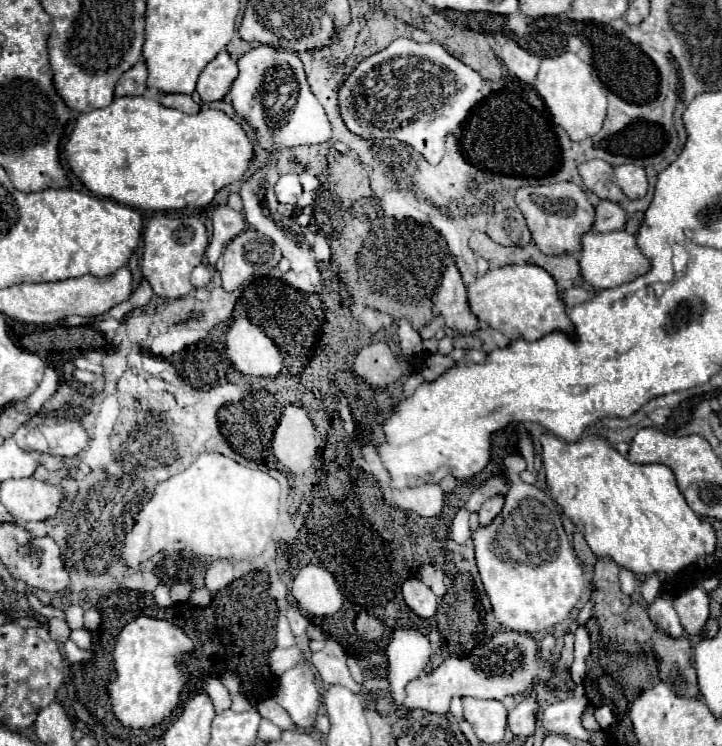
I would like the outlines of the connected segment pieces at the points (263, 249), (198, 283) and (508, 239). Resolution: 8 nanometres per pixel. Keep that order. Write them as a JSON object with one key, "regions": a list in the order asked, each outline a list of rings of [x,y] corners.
{"regions":[[[[245,230],[233,238],[223,252],[223,270],[221,280],[227,292],[237,290],[253,274],[269,272],[281,260],[281,252],[269,238],[257,230]]],[[[197,266],[193,272],[191,272],[191,284],[195,286],[195,288],[205,288],[205,286],[209,286],[211,284],[211,268],[207,268],[207,266]]],[[[517,208],[493,214],[487,224],[487,236],[501,246],[525,246],[531,242],[527,222]]]]}

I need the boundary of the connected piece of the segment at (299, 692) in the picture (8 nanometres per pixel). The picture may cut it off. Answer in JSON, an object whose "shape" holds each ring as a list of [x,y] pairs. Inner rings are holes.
{"shape":[[[307,662],[281,674],[277,680],[275,700],[289,712],[295,726],[311,728],[321,706],[319,688],[315,684],[315,668]]]}

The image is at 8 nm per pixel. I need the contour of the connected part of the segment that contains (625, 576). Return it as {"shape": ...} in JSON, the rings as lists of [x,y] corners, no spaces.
{"shape":[[[621,568],[619,578],[621,578],[621,590],[623,590],[627,596],[631,596],[631,594],[635,592],[635,588],[637,588],[637,578],[635,578],[635,574],[629,572],[629,570],[625,570],[625,568]]]}

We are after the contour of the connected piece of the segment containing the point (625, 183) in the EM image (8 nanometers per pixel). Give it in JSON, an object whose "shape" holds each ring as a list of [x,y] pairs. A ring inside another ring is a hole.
{"shape":[[[621,164],[621,166],[615,168],[615,178],[617,178],[617,184],[621,186],[621,190],[625,192],[625,196],[629,200],[645,196],[647,178],[645,178],[645,170],[641,166]]]}

